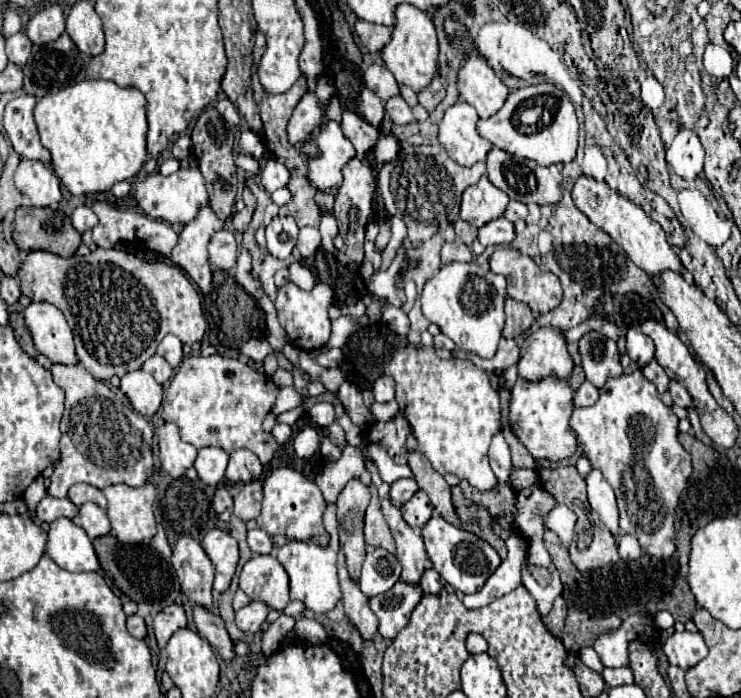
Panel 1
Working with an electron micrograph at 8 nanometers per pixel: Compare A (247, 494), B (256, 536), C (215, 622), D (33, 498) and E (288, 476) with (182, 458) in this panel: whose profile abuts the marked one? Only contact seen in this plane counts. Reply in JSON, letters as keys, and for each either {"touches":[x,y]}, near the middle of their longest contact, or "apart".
{"A":"apart","B":"apart","C":"apart","D":"apart","E":"apart"}

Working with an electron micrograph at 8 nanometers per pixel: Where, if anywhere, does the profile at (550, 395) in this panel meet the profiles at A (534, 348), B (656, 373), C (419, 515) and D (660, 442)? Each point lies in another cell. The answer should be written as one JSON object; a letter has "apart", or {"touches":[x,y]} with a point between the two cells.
{"A":{"touches":[542,379]},"B":"apart","C":"apart","D":{"touches":[571,428]}}

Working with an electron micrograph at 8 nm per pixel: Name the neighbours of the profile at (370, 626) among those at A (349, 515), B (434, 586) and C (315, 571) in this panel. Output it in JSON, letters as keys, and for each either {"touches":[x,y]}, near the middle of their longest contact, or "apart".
{"A":{"touches":[346,565]},"B":"apart","C":{"touches":[337,573]}}

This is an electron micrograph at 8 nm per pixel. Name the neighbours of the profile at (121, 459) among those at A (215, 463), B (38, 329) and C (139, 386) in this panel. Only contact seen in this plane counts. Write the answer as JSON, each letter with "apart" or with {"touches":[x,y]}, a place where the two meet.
{"A":"apart","B":{"touches":[65,363]},"C":{"touches":[132,406]}}

